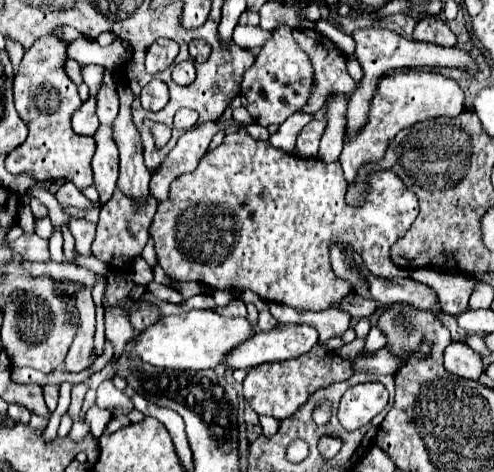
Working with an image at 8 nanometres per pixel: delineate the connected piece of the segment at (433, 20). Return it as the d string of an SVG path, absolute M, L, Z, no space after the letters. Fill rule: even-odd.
M425 16L413 30L413 40L439 44L439 46L455 46L455 34L449 30L441 16Z

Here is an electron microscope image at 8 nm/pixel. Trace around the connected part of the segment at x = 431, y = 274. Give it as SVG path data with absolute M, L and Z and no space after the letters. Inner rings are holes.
M431 268L413 270L411 278L425 282L427 286L437 290L437 298L441 302L443 312L465 312L469 296L475 288L473 278L465 278L461 274L449 276L449 274L441 274L437 270L431 270Z

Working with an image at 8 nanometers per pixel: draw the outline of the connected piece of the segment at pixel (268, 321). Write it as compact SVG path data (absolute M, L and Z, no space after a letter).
M255 294L253 304L255 304L255 306L257 306L257 310L259 310L259 322L257 322L257 324L259 324L259 330L271 330L271 328L277 324L277 320L271 316L267 302L265 302L265 300L261 300L261 298Z

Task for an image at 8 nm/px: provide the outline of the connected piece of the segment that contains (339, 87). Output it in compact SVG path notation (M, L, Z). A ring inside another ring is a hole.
M293 30L293 38L299 48L311 58L315 84L311 86L311 98L303 106L305 114L315 114L323 108L327 94L331 92L351 93L357 83L347 74L346 57L337 46L321 36L317 30Z

